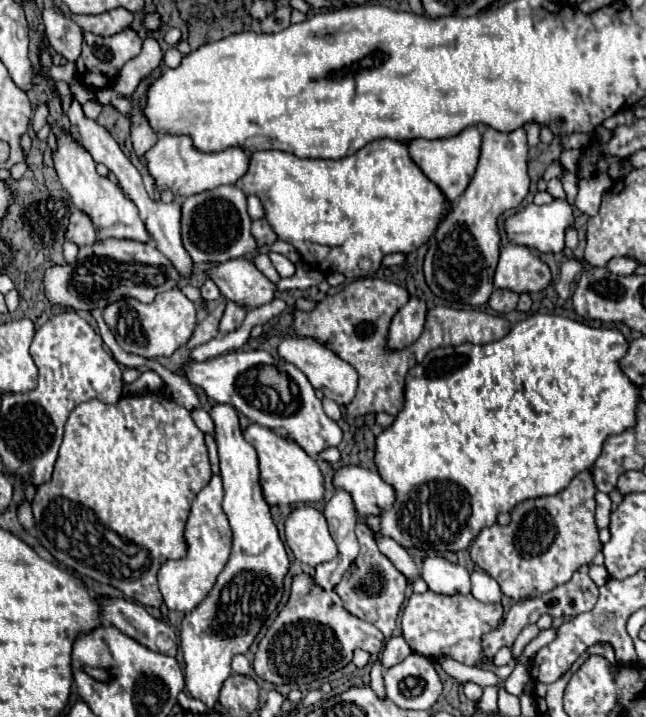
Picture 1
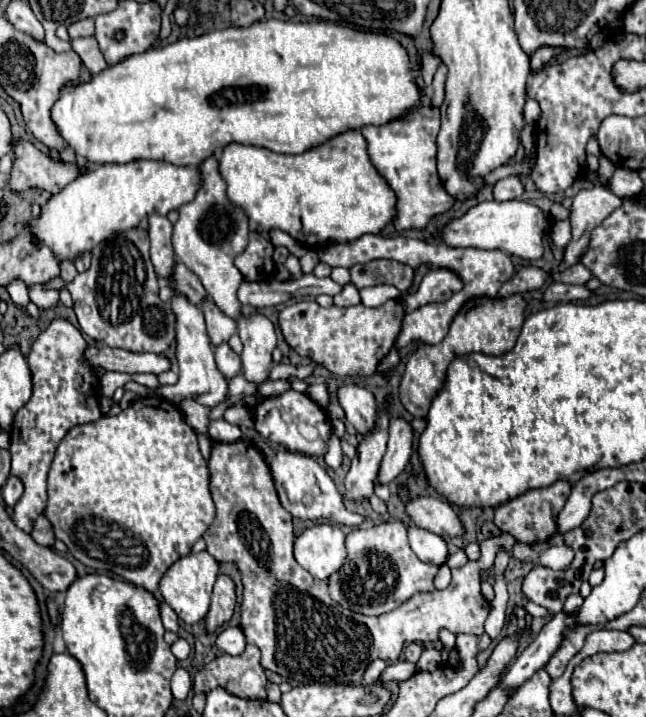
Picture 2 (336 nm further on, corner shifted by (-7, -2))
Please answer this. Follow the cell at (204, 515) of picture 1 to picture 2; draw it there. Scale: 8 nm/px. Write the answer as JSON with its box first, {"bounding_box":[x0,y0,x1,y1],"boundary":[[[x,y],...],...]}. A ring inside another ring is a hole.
{"bounding_box":[160,552,218,624],"boundary":[[[198,552],[198,554],[188,554],[180,560],[176,560],[168,572],[162,576],[160,580],[160,594],[166,600],[166,604],[170,604],[174,608],[174,612],[178,614],[178,618],[182,618],[186,624],[196,624],[200,620],[204,620],[208,608],[210,608],[210,596],[212,596],[212,586],[218,578],[218,562],[216,558],[212,558],[212,554]]]}

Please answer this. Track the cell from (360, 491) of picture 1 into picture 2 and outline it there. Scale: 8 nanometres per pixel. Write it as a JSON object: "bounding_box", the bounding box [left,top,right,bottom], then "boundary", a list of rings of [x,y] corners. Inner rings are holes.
{"bounding_box":[404,496,462,536],"boundary":[[[432,496],[410,498],[404,504],[404,510],[406,510],[408,518],[412,520],[412,524],[418,528],[424,528],[424,530],[440,534],[440,536],[462,534],[462,526],[460,526],[456,510],[440,498],[432,498]]]}

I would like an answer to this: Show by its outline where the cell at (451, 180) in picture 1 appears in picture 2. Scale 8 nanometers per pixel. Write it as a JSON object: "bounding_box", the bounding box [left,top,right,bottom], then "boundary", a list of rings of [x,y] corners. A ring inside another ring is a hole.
{"bounding_box":[360,106,454,230],"boundary":[[[420,106],[406,118],[392,120],[384,126],[362,126],[360,132],[368,142],[368,154],[376,170],[386,178],[398,196],[396,230],[424,230],[430,220],[452,208],[454,198],[444,190],[436,174],[436,134],[440,130],[440,108]]]}

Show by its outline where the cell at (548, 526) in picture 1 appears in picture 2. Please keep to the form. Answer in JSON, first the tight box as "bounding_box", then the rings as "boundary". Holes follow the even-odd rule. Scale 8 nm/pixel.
{"bounding_box":[494,480,572,546],"boundary":[[[558,480],[548,488],[528,490],[526,494],[498,506],[494,514],[494,524],[500,530],[512,534],[522,544],[528,544],[528,546],[548,544],[556,536],[556,514],[560,514],[560,510],[564,508],[564,502],[568,500],[570,490],[572,490],[570,484],[564,480]]]}

